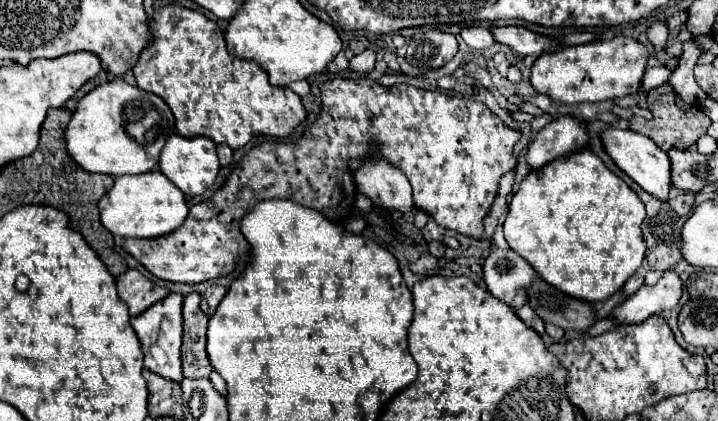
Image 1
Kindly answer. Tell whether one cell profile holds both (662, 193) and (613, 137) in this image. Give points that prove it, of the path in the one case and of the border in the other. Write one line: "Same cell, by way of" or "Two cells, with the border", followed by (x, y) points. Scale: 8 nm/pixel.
Same cell, by way of (645, 159)

